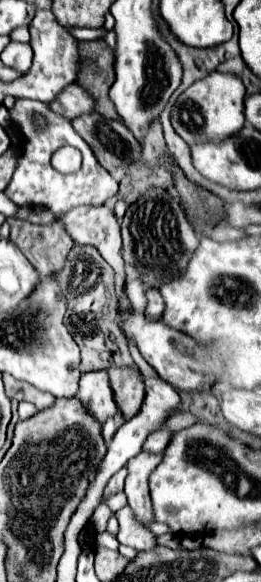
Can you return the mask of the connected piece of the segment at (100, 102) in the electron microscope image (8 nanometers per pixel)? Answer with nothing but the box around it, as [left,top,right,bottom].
[78,40,120,120]

